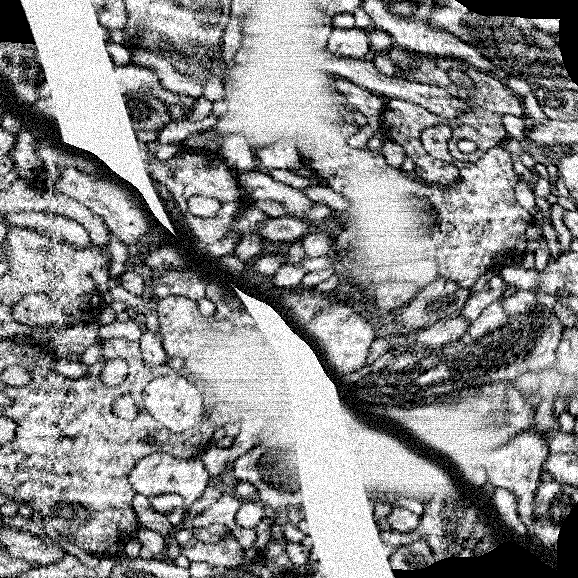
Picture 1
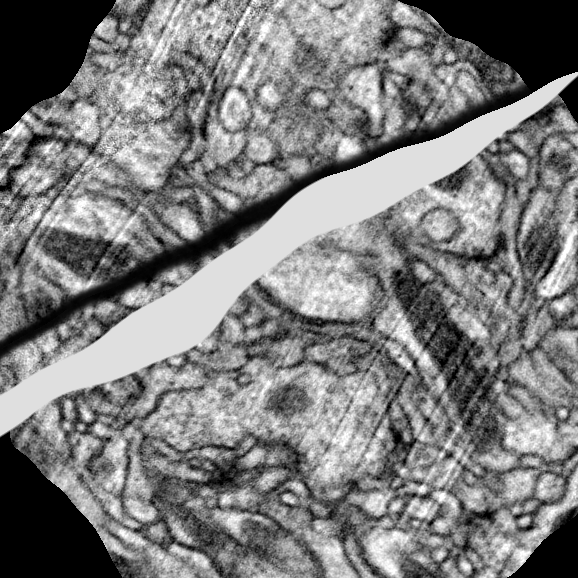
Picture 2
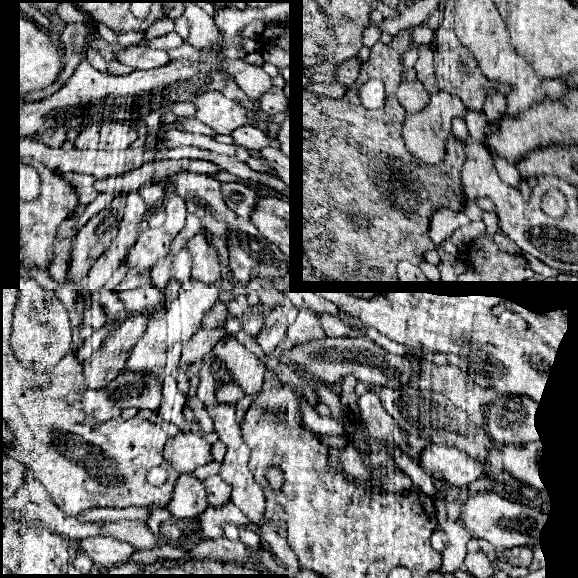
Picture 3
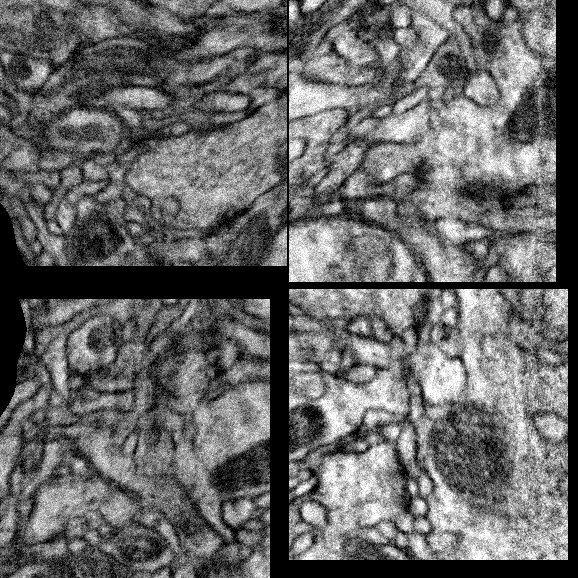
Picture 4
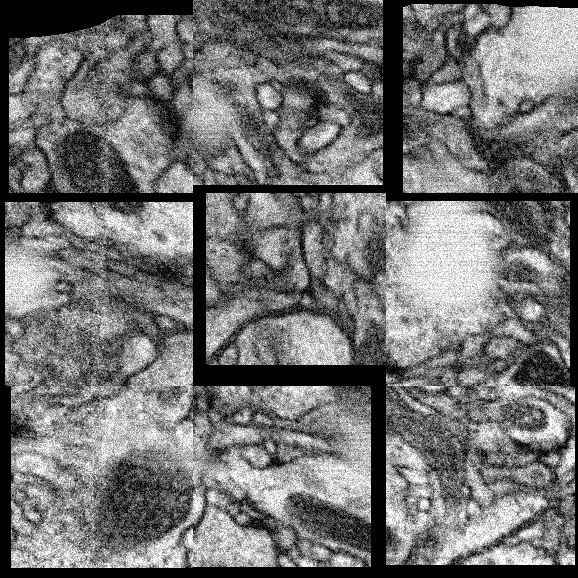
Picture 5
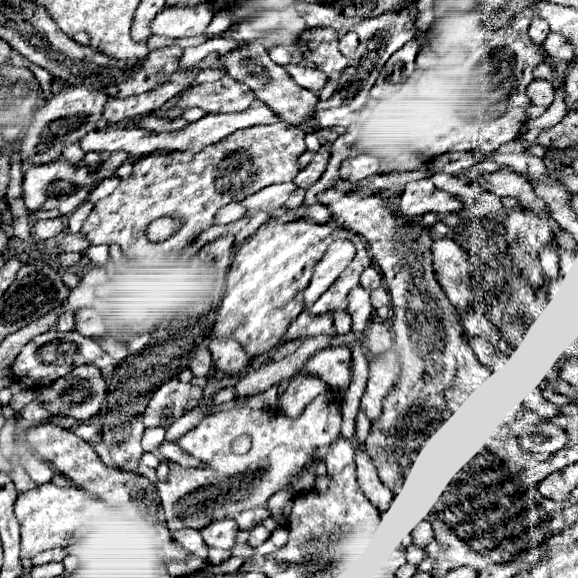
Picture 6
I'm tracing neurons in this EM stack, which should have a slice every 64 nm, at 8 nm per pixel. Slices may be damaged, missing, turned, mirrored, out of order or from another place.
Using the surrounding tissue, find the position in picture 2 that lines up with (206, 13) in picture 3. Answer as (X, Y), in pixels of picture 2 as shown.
(423, 484)

